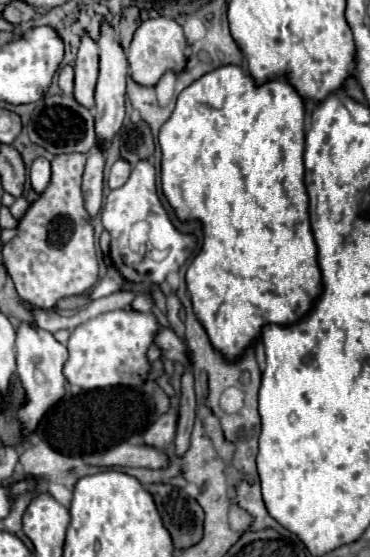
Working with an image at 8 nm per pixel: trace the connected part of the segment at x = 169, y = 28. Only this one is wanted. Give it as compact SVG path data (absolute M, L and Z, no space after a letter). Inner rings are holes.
M159 16L159 18L149 18L141 22L127 52L131 78L139 86L155 86L165 72L179 74L179 70L187 70L185 50L187 50L187 38L183 34L183 28L175 20Z

